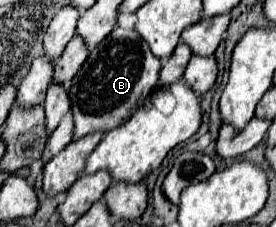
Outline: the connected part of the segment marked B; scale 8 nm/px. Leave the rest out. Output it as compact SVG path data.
M116 26L104 42L90 50L86 62L70 82L68 94L74 114L74 138L122 126L156 88L158 74L160 60L150 52L148 42L144 42L136 30Z

